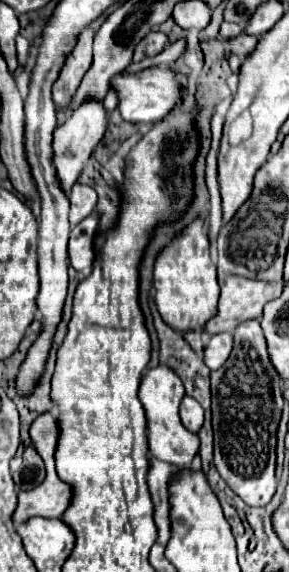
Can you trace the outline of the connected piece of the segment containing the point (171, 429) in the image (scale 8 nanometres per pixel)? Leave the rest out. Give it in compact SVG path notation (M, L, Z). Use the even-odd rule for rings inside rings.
M167 366L151 368L139 386L139 400L147 414L149 452L153 458L175 464L175 466L189 466L191 460L199 452L199 436L191 434L187 428L183 428L183 424L179 420L179 404L181 404L183 396L185 396L185 390L183 390L181 380Z

